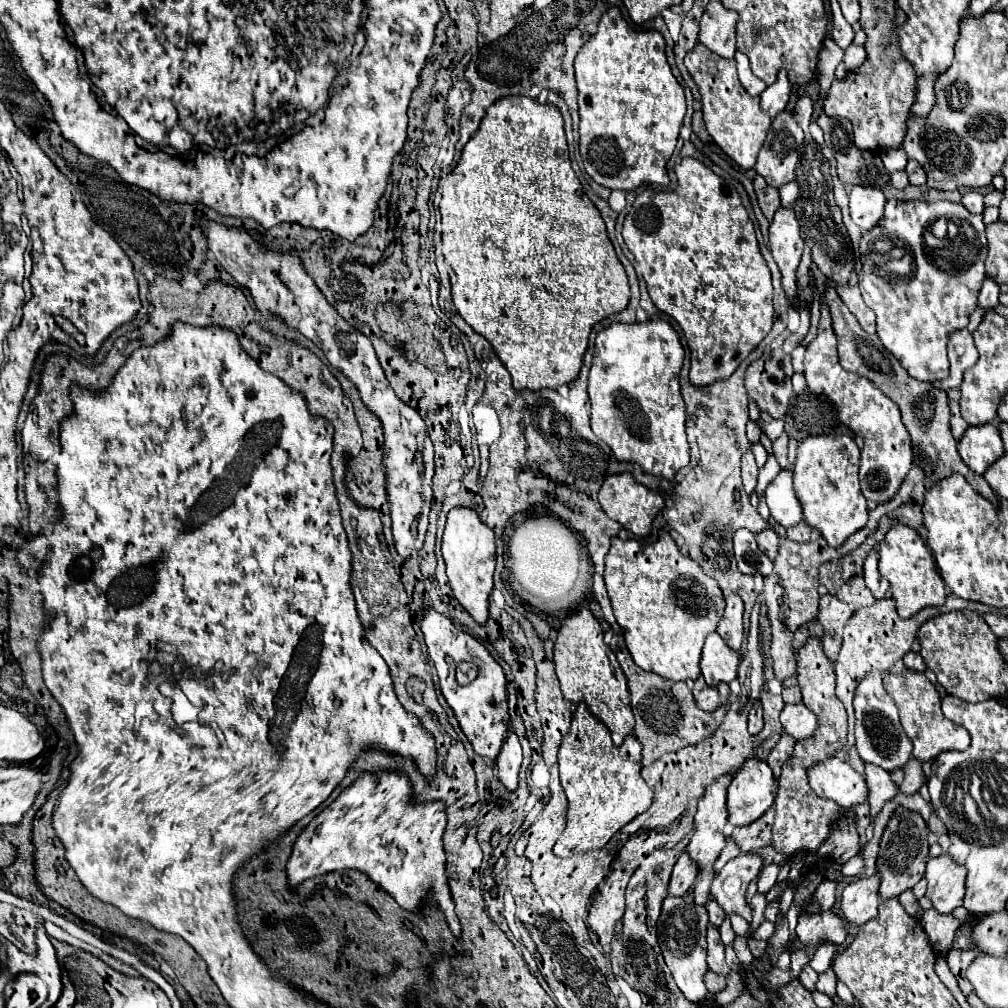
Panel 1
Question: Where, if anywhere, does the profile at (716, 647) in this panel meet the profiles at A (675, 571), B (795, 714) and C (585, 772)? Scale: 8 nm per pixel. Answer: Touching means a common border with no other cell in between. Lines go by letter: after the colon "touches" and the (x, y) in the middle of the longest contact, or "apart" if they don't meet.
A: touches (701, 651)
B: apart
C: apart

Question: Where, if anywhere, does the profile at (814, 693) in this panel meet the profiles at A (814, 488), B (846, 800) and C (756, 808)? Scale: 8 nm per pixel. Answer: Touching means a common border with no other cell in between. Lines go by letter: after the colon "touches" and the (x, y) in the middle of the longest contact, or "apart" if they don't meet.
A: apart
B: touches (811, 786)
C: touches (777, 792)

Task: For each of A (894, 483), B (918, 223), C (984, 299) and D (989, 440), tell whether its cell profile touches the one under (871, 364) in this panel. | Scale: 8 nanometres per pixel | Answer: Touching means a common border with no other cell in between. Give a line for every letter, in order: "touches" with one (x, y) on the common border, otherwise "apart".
A: touches (869, 381)
B: touches (899, 361)
C: apart
D: touches (965, 463)

